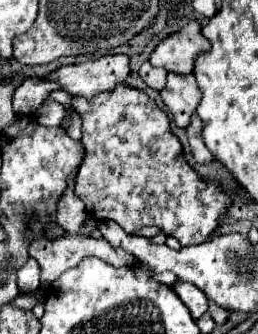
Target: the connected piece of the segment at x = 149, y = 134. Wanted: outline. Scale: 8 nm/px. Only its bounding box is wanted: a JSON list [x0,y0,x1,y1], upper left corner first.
[74,85,232,247]

